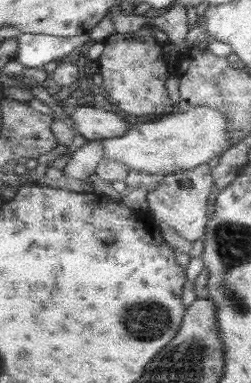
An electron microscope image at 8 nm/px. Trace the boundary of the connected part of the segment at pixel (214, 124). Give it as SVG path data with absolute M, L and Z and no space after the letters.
M199 107L184 113L166 114L153 122L138 120L126 135L101 141L106 153L104 157L126 164L129 171L163 176L210 163L214 157L220 158L233 147L228 137L228 119L220 113L211 107Z

